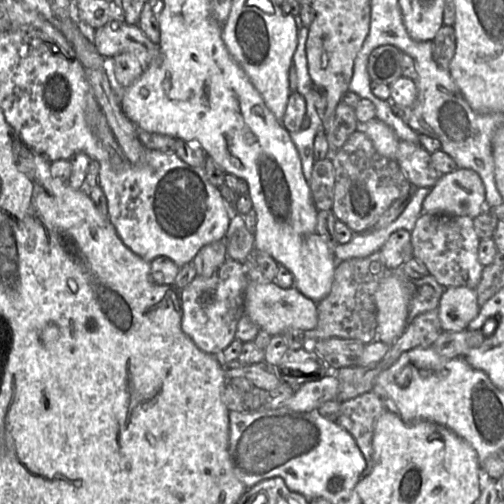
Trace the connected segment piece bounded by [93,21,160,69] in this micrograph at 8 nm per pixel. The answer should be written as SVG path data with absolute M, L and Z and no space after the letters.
M111 22L95 29L93 44L104 58L112 58L120 53L131 53L143 66L152 63L160 54L158 43L153 43L139 25Z

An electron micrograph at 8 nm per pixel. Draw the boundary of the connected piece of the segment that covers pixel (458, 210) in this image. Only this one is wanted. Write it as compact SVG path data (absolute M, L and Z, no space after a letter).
M466 168L442 175L422 203L424 213L471 219L484 211L485 206L482 179L477 172Z

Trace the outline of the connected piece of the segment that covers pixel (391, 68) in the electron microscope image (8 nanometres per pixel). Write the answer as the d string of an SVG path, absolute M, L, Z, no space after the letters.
M391 45L375 48L369 55L367 64L370 81L389 86L401 77L400 52Z

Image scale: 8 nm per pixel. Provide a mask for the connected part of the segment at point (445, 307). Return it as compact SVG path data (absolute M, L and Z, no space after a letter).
M447 287L439 299L438 313L442 331L461 332L478 315L476 289Z

